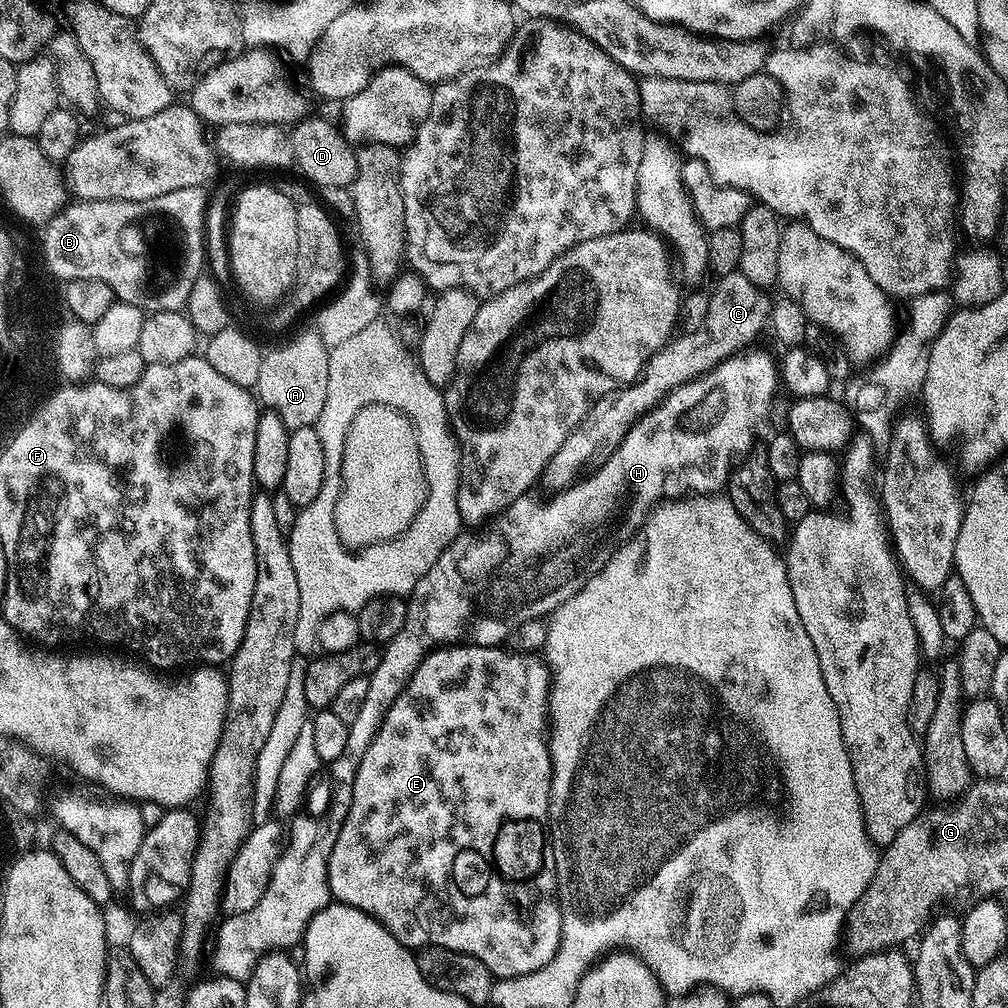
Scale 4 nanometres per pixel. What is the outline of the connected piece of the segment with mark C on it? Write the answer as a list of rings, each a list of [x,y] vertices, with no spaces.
[[[739,270],[719,277],[715,282],[716,289],[711,289],[710,310],[706,313],[706,322],[702,322],[702,330],[685,332],[669,340],[649,358],[635,382],[594,401],[580,425],[570,433],[566,442],[562,442],[562,446],[558,446],[554,458],[550,458],[544,467],[542,477],[542,484],[549,488],[549,493],[571,488],[585,475],[586,470],[608,460],[636,421],[641,420],[675,388],[689,384],[703,372],[737,355],[748,346],[743,344],[750,343],[760,331],[765,331],[770,307],[770,296],[765,289],[754,286]]]

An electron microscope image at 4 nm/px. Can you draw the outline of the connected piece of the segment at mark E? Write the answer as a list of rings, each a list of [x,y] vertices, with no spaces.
[[[457,644],[446,648],[438,648],[431,652],[429,656],[414,670],[410,682],[398,694],[394,706],[386,714],[378,734],[374,734],[374,742],[366,750],[362,758],[362,766],[358,766],[358,778],[354,778],[354,798],[350,802],[350,814],[346,814],[346,822],[342,822],[342,830],[338,830],[338,842],[334,842],[334,850],[330,850],[330,862],[328,863],[328,885],[332,891],[332,900],[354,906],[366,914],[370,914],[374,919],[379,920],[380,924],[398,942],[402,942],[406,947],[419,950],[428,947],[429,944],[446,946],[446,950],[458,950],[462,954],[474,954],[486,970],[492,972],[493,977],[501,980],[512,980],[515,976],[525,976],[550,962],[560,945],[560,930],[562,928],[562,918],[560,917],[560,902],[556,895],[556,870],[554,868],[554,858],[552,857],[552,845],[548,839],[548,795],[550,794],[550,782],[552,781],[552,755],[548,752],[546,743],[546,719],[548,717],[548,689],[550,687],[550,673],[545,661],[539,655],[527,652],[507,650],[500,646],[487,648],[477,644]]]

